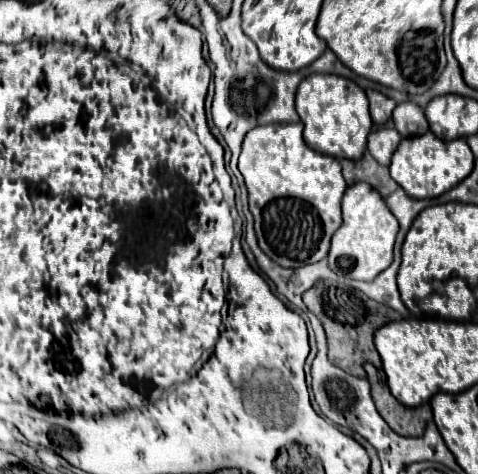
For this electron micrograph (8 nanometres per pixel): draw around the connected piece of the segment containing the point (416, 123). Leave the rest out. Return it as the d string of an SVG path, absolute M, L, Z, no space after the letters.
M412 101L400 103L394 109L392 119L394 119L398 133L402 133L402 137L410 137L410 135L416 137L416 135L428 133L428 121L424 117L424 109Z

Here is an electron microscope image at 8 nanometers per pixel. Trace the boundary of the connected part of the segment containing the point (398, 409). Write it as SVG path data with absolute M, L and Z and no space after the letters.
M372 363L364 365L366 373L368 373L368 381L372 387L372 397L376 403L378 413L382 415L382 419L398 433L404 437L422 437L426 423L432 421L432 409L430 405L420 405L416 409L404 407L402 403L398 403L394 399L394 395L388 391L388 385L384 381L382 371L378 371Z

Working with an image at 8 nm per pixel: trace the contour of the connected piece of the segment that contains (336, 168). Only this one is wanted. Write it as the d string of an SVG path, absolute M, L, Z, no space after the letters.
M278 123L254 127L240 153L240 173L244 177L250 201L250 213L254 215L254 231L260 249L282 267L302 267L306 263L316 263L328 255L330 239L334 231L342 225L340 201L346 191L346 183L340 173L340 161L322 153L316 153L304 143L302 123Z

